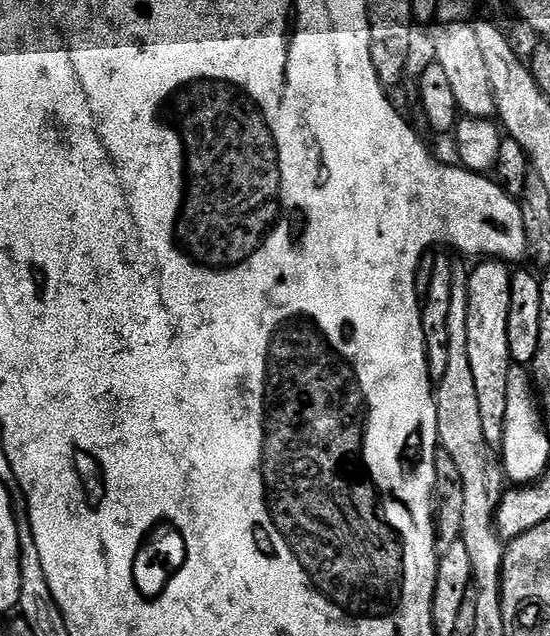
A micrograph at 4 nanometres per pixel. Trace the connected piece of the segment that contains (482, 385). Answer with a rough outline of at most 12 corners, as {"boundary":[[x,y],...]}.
{"boundary":[[512,268],[467,277],[469,366],[485,441],[503,445]]}

